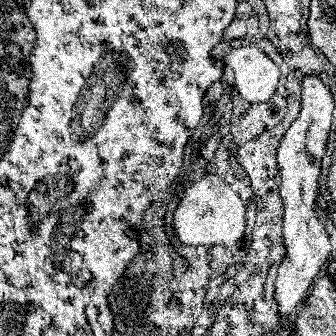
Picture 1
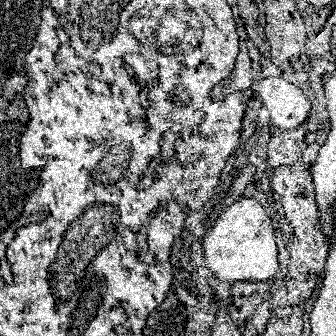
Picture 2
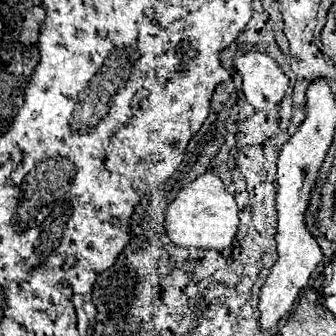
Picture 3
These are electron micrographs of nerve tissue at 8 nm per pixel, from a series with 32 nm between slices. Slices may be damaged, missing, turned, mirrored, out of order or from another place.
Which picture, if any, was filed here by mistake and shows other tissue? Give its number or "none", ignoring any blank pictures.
none

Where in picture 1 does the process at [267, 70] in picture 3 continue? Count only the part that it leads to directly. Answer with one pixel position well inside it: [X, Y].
[256, 75]

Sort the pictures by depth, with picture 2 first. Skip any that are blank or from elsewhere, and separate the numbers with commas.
2, 3, 1

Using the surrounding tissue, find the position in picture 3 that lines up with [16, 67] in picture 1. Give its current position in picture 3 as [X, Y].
[27, 48]

